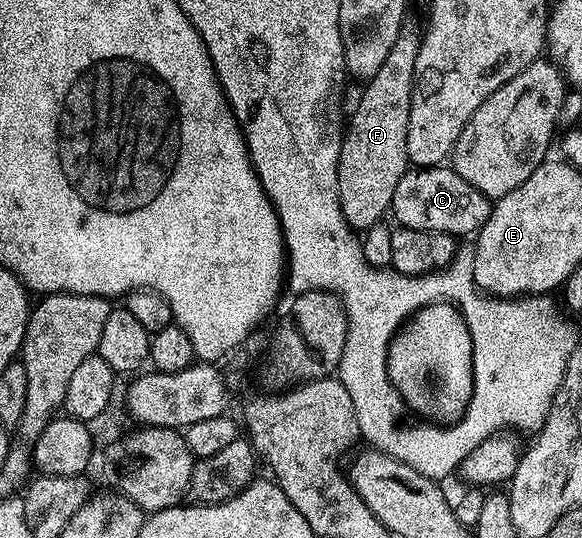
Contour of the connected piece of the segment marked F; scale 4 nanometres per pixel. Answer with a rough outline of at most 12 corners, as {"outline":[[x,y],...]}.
{"outline":[[420,31],[398,42],[347,122],[337,191],[350,227],[390,209],[408,169]]}

